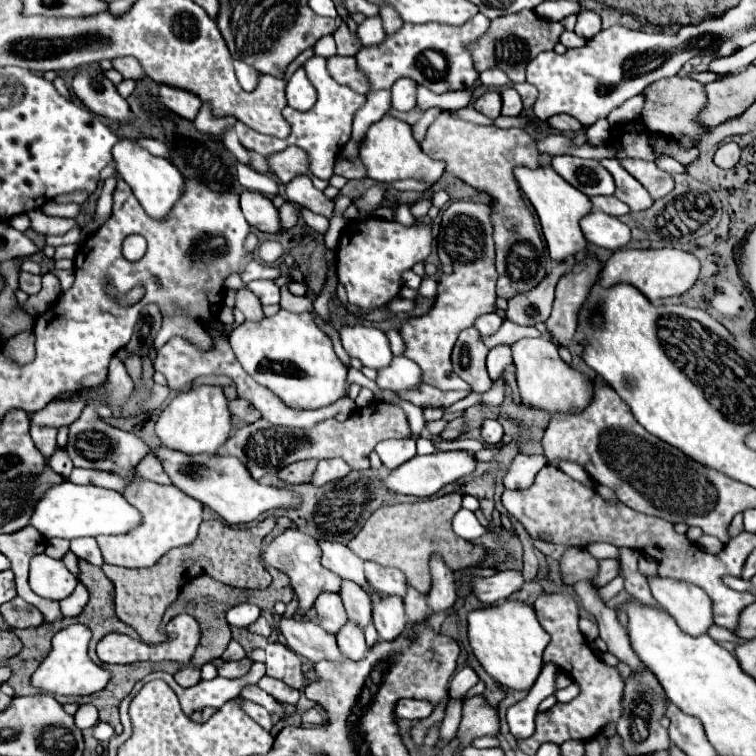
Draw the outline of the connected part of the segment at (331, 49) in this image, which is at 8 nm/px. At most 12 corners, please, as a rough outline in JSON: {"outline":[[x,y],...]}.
{"outline":[[332,35],[322,37],[314,51],[322,57],[336,55]]}

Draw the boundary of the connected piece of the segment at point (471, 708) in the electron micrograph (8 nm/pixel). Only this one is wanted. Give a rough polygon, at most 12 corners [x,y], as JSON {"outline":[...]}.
{"outline":[[482,695],[462,707],[460,747],[496,735],[498,711]]}

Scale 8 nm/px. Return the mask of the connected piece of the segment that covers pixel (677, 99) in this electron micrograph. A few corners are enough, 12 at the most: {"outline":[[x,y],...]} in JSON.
{"outline":[[668,77],[644,91],[644,123],[656,135],[698,133],[704,89]]}

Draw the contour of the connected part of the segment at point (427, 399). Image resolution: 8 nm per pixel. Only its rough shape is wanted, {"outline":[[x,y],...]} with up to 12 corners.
{"outline":[[418,385],[406,393],[396,393],[412,405],[450,407],[470,391],[440,391]]}

